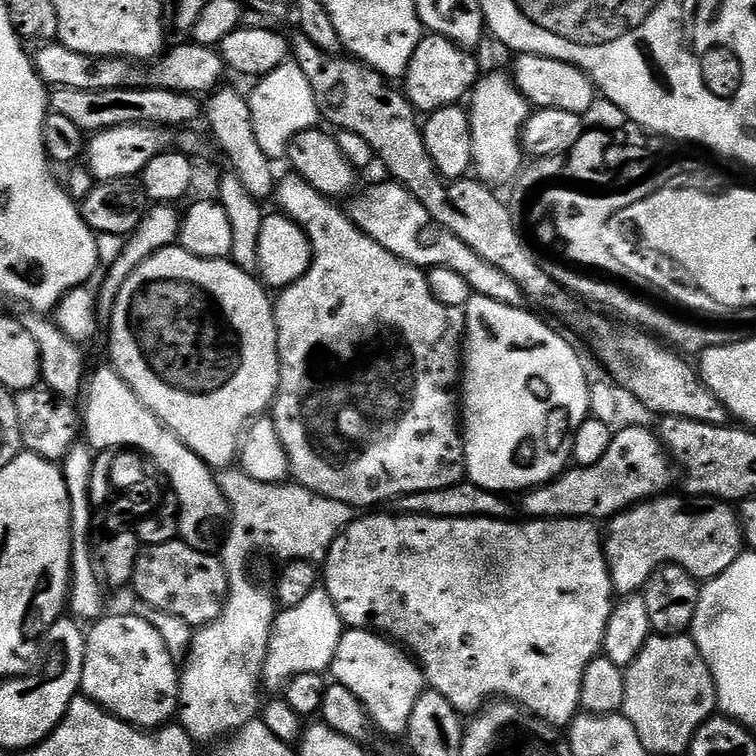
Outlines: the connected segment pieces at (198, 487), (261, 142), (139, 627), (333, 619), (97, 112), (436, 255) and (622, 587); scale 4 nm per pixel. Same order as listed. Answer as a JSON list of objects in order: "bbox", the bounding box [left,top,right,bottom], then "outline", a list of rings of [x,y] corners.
[{"bbox":[82,366,229,550],"outline":[[[111,366],[100,368],[96,373],[89,375],[86,380],[86,395],[82,404],[82,436],[89,448],[96,452],[112,452],[116,448],[128,448],[124,450],[135,450],[141,457],[150,459],[156,463],[156,468],[168,479],[171,491],[178,498],[180,507],[180,535],[179,539],[191,548],[201,550],[209,547],[208,540],[204,537],[203,524],[212,524],[215,520],[229,519],[228,499],[222,494],[217,473],[208,467],[207,462],[198,458],[194,450],[190,450],[180,441],[168,428],[161,424],[160,419],[148,409],[143,402],[130,390],[130,386],[123,380],[116,369]]]},{"bbox":[248,62,321,161],"outline":[[[285,62],[278,65],[273,72],[259,77],[255,81],[256,89],[248,96],[250,106],[250,118],[254,122],[254,138],[258,138],[258,146],[262,146],[262,154],[266,154],[269,160],[279,161],[288,150],[288,144],[298,134],[311,132],[317,127],[316,120],[321,119],[320,109],[316,107],[316,99],[308,91],[306,74],[294,62]]]},{"bbox":[80,615,180,730],"outline":[[[105,615],[95,621],[87,629],[84,645],[84,665],[82,666],[82,682],[80,683],[83,695],[106,711],[124,720],[132,727],[141,730],[155,730],[163,728],[168,720],[177,715],[180,710],[180,672],[177,661],[170,658],[170,650],[166,650],[166,642],[162,642],[162,634],[150,626],[141,616]]]},{"bbox":[262,586,346,694],"outline":[[[317,586],[299,606],[277,611],[270,634],[270,646],[266,650],[266,662],[262,684],[272,694],[279,693],[288,681],[298,674],[324,674],[334,662],[335,650],[343,638],[346,625],[340,620],[334,602],[323,587]]]},{"bbox":[50,88,202,134],"outline":[[[58,88],[50,96],[51,111],[63,114],[78,130],[85,134],[105,132],[131,124],[154,124],[169,130],[192,126],[202,116],[202,104],[195,95],[186,92],[171,92],[161,88],[111,88],[110,90],[74,90]]]},{"bbox":[346,182,526,306],"outline":[[[395,182],[387,183],[372,184],[365,192],[357,191],[347,201],[349,204],[346,204],[346,211],[358,230],[415,268],[449,268],[456,271],[463,280],[470,282],[475,295],[494,298],[494,302],[503,304],[520,306],[525,303],[526,297],[520,287],[506,274],[502,274],[498,266],[490,266],[486,258],[478,258],[478,254],[474,254],[474,250],[462,242],[462,238],[454,238],[450,230],[434,222],[434,218],[430,218],[430,210],[426,210],[426,206],[422,206],[422,202],[418,202],[410,190]]]},{"bbox":[602,494,745,597],"outline":[[[665,494],[633,504],[607,521],[608,532],[606,528],[602,543],[613,593],[621,597],[639,593],[647,580],[665,564],[682,566],[698,582],[707,582],[734,566],[736,559],[745,551],[744,529],[740,526],[737,509],[729,501],[717,500],[715,496],[672,495]]]}]

